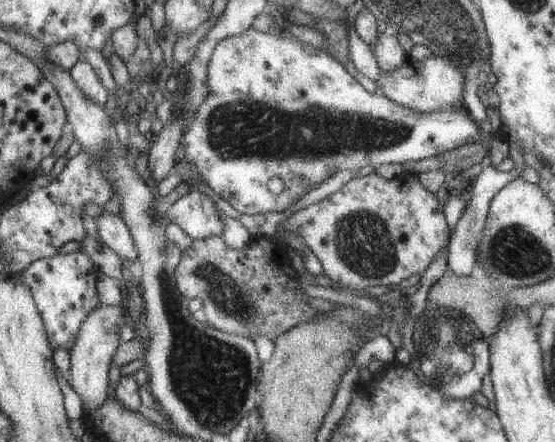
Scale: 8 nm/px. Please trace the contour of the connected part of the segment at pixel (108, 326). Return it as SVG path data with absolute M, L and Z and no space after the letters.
M99 303L86 315L78 330L74 347L70 351L70 369L67 373L67 380L82 402L82 419L86 413L100 406L106 399L106 387L108 387L106 373L108 373L108 365L111 364L110 359L113 359L117 351L118 331L122 323L124 323L124 317L122 317L119 304Z

